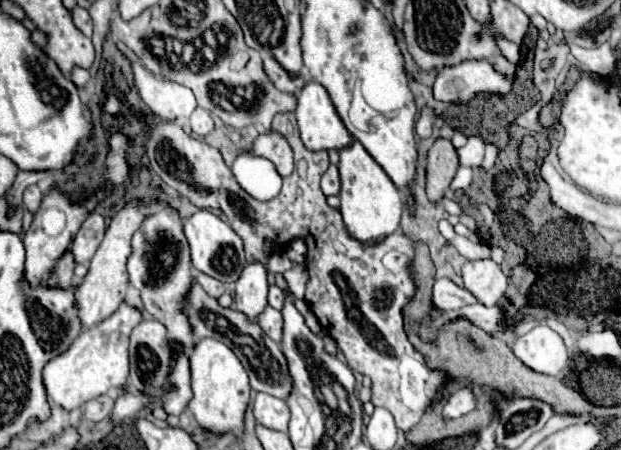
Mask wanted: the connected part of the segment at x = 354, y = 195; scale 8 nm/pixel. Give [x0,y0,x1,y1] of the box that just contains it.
[339,138,403,242]

